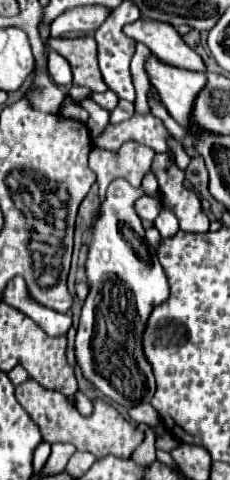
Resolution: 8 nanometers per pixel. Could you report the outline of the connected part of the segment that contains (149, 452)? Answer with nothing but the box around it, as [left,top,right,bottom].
[131,429,155,463]

